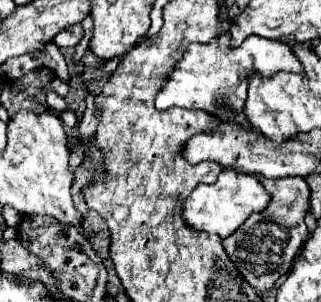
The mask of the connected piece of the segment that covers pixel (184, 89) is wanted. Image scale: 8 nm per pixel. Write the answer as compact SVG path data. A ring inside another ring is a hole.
M223 34L209 44L191 44L185 50L183 60L175 66L175 72L169 76L169 82L155 98L155 106L159 110L171 106L189 108L189 110L207 110L215 114L221 122L233 122L233 118L243 112L249 74L261 74L263 78L271 78L281 70L283 72L303 70L303 64L299 64L293 48L279 40L251 36L245 38L245 42L237 48L233 48L229 40L231 34Z

